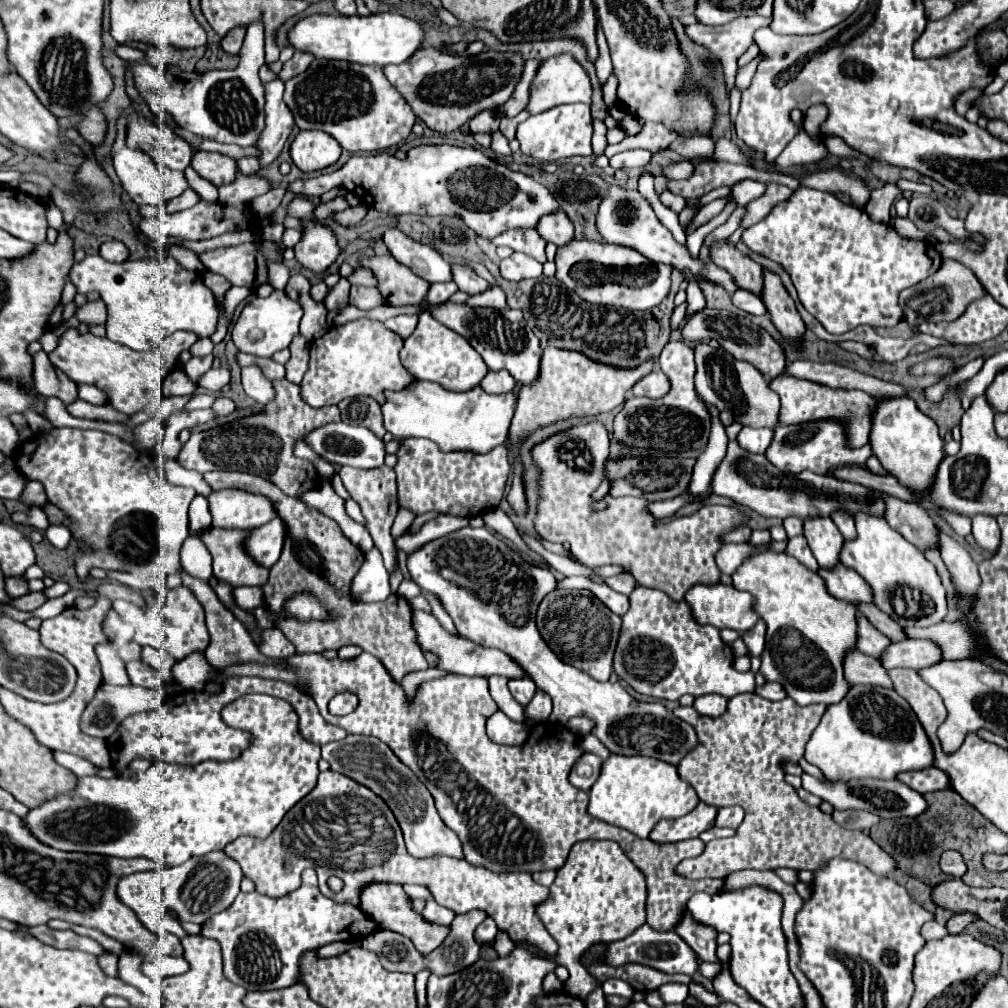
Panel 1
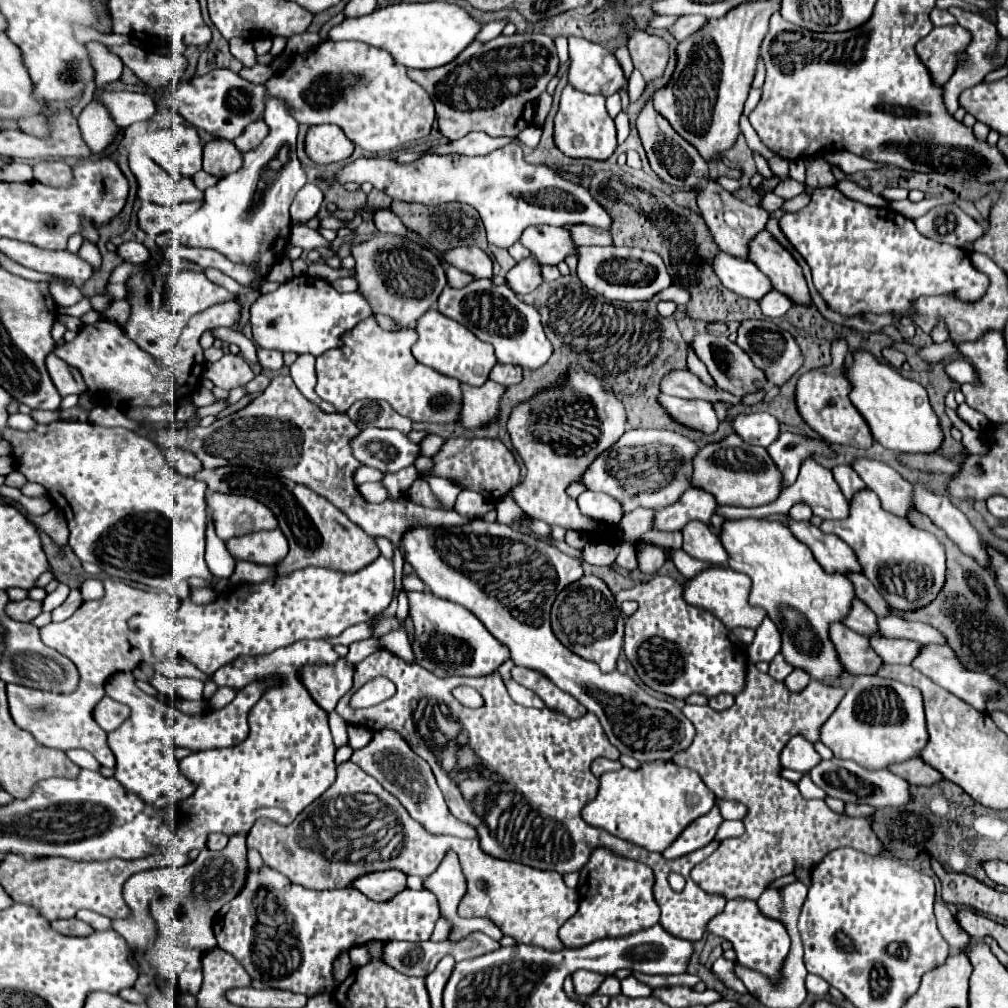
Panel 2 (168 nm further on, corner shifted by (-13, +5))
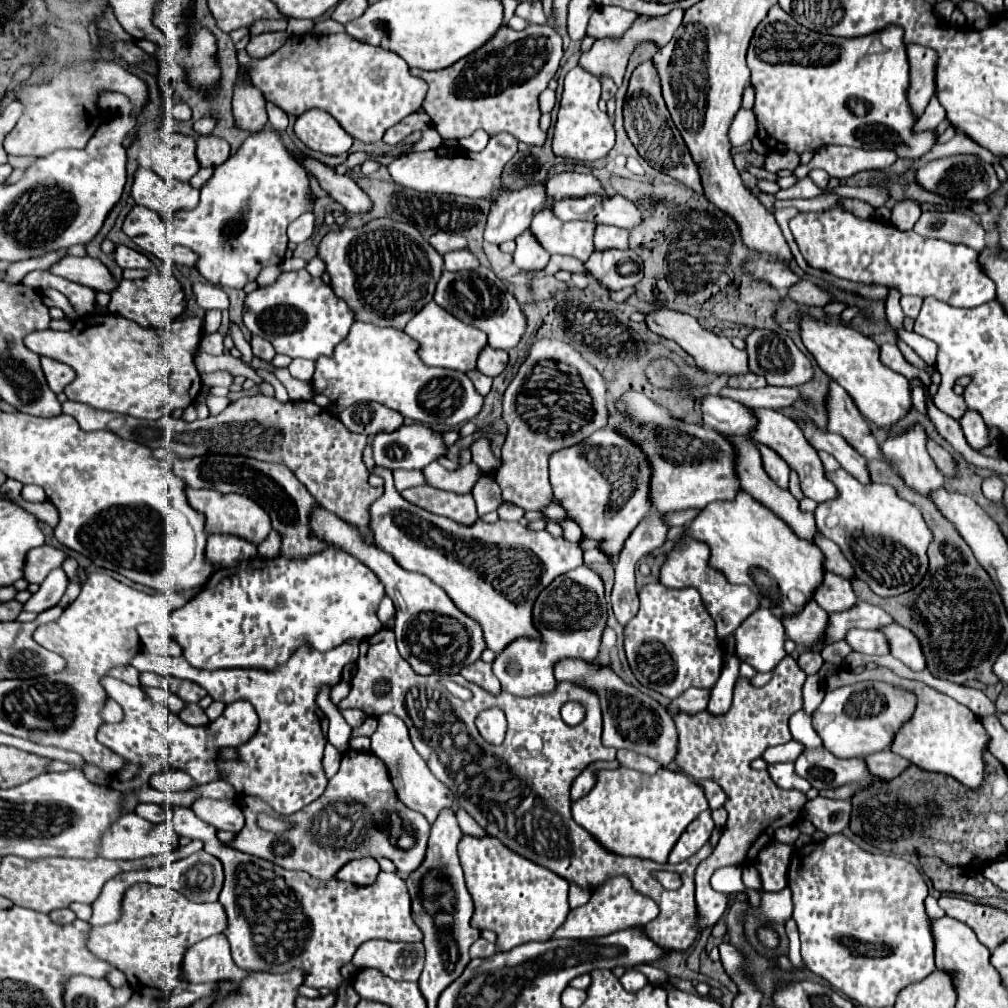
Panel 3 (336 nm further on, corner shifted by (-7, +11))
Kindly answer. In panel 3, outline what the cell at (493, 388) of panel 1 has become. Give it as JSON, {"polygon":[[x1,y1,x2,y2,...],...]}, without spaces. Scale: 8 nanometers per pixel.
{"polygon":[[483,349,483,353,479,355,477,361,477,369,481,373,485,373,487,377,497,377,499,373,503,373,503,369,507,367,507,353,505,351,497,351,497,349]]}

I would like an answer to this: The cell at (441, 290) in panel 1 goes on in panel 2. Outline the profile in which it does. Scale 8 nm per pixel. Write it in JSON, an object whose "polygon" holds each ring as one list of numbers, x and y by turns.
{"polygon":[[449,267,445,273,447,273,447,281,451,287,465,287,467,283,473,281,473,275,469,275,465,271,457,271,455,267]]}

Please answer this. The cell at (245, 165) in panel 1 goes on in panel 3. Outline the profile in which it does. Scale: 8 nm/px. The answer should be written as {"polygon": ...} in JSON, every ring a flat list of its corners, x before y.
{"polygon":[[237,81,237,87,233,91,233,119,235,127,241,131,263,131,267,127,263,93,259,93,259,89,255,89,253,85,241,85]]}

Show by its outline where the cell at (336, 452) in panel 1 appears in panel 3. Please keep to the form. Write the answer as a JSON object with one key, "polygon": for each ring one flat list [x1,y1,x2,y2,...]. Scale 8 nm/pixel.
{"polygon":[[411,423,411,425,401,425,397,431,379,431,373,435,371,441,371,449,373,449,373,461,381,467,387,469,423,469,427,463,435,461,439,455,445,455,445,445,441,441,439,433,433,433,431,427,427,425,419,425,419,423]]}

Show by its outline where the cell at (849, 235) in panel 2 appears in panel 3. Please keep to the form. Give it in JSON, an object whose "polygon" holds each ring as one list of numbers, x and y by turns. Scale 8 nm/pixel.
{"polygon":[[841,205,821,213,799,213,789,221,789,227,809,267,827,271,835,277,865,285,883,285,887,289,897,289,901,295,919,295,919,297,933,295,935,299,951,307,977,307,995,299,995,283,983,273,979,253,967,245,955,245,943,239,921,237,915,231,899,231,897,227,887,225,877,217,861,219,845,211]]}

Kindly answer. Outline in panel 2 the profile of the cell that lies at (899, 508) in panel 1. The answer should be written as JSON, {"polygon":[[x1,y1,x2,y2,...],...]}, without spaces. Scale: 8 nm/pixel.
{"polygon":[[855,459,851,467,859,473,865,485,877,493,881,507,905,517,909,507,913,507,911,483,905,481,895,469,877,459]]}

